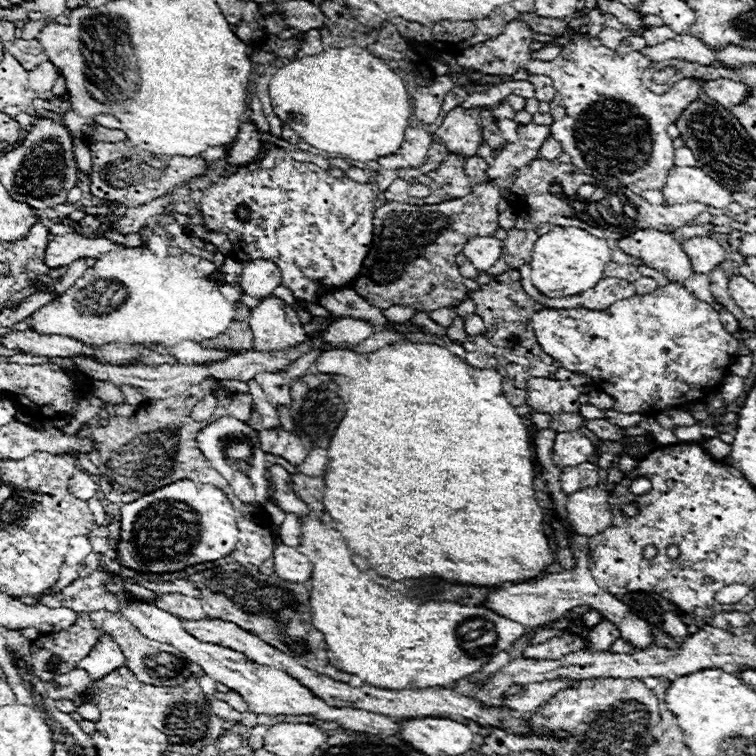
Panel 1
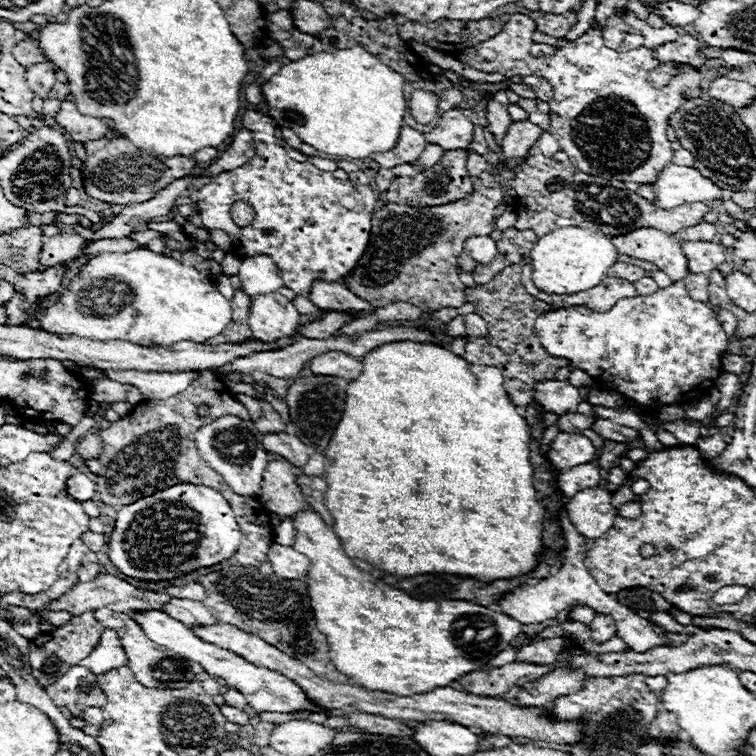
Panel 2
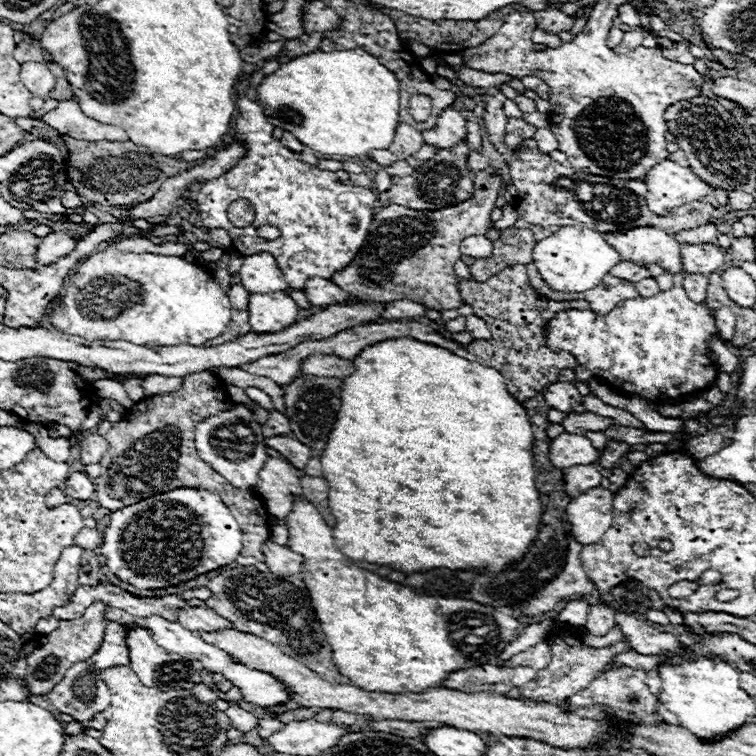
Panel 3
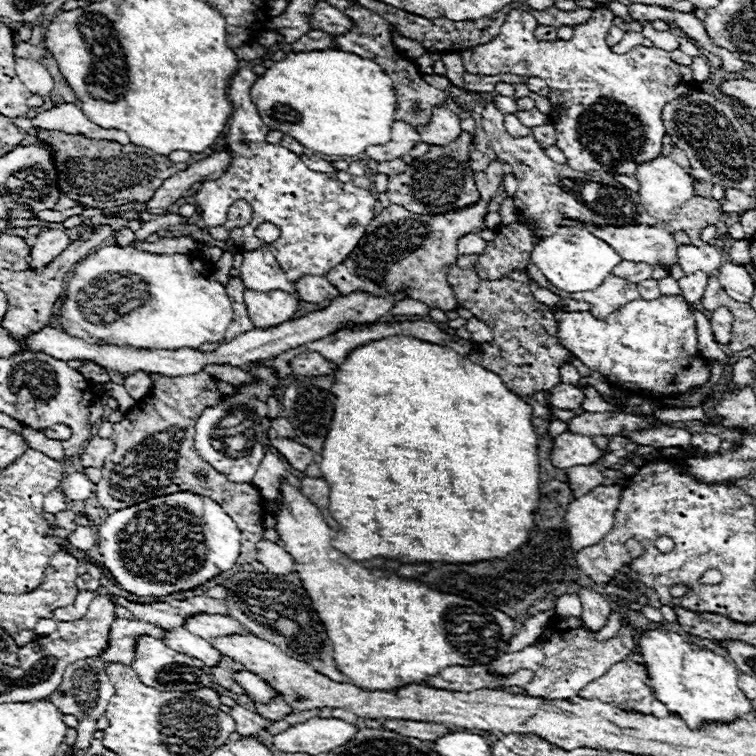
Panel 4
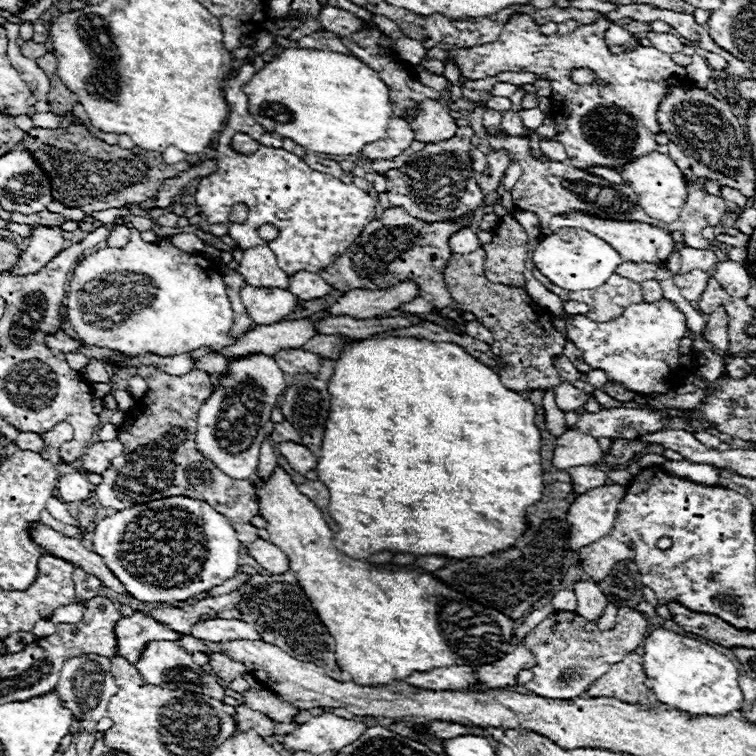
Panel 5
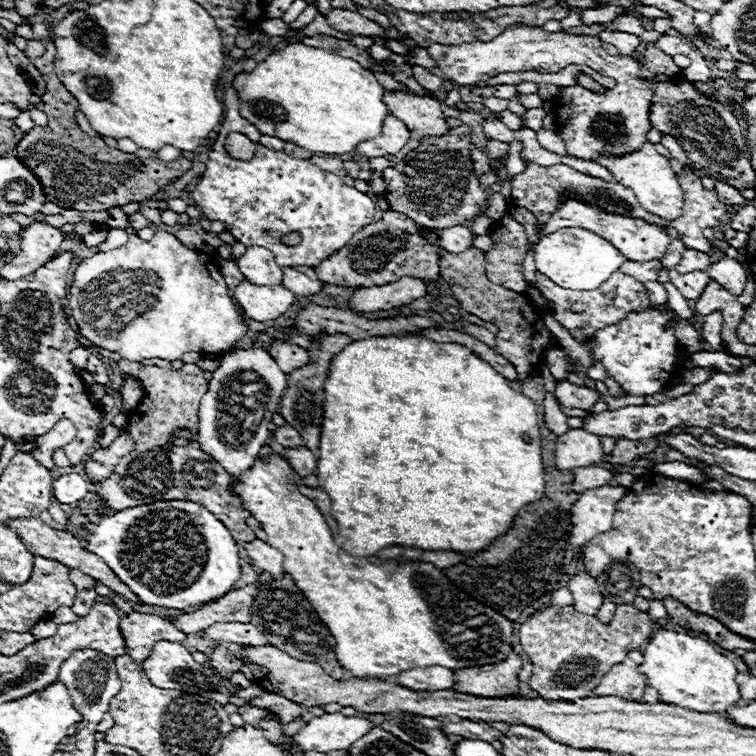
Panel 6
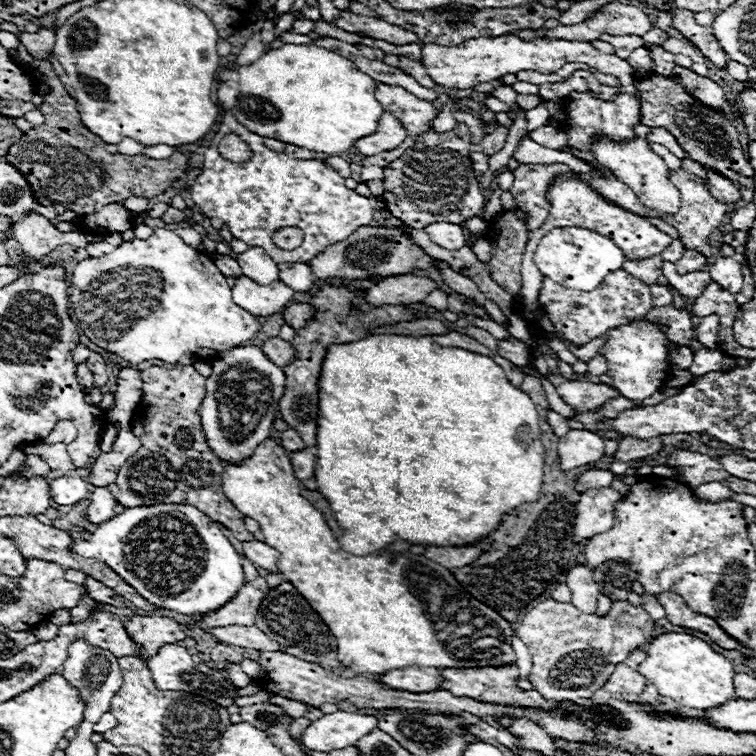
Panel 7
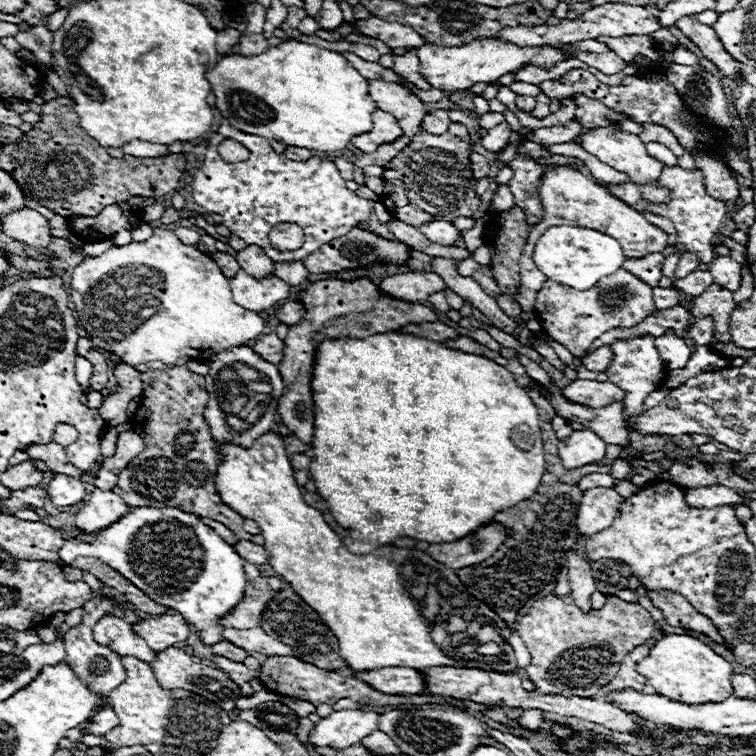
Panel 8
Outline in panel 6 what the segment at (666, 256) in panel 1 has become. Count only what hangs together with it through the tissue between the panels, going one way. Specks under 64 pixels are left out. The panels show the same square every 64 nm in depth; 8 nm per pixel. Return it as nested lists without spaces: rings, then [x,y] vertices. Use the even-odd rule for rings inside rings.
[[[566,196],[560,206],[556,208],[556,212],[550,216],[550,220],[544,224],[544,228],[538,230],[540,236],[546,236],[550,232],[554,232],[556,228],[568,228],[568,224],[576,226],[576,228],[588,228],[590,232],[596,232],[600,236],[604,236],[606,240],[612,240],[612,244],[616,244],[616,248],[620,248],[620,252],[628,258],[628,260],[654,260],[654,258],[662,258],[668,244],[672,242],[672,238],[668,234],[664,234],[656,224],[650,224],[646,220],[640,218],[628,218],[628,216],[620,216],[614,212],[606,212],[598,206],[592,206],[588,202],[582,202],[578,198],[570,198]]]

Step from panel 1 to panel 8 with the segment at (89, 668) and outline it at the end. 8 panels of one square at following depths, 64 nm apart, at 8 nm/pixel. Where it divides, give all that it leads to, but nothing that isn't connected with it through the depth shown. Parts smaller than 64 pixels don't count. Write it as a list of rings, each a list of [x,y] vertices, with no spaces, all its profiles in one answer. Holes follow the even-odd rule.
[[[180,614],[148,618],[148,620],[136,622],[132,626],[136,628],[136,632],[140,632],[140,636],[144,636],[148,646],[156,652],[176,646],[178,642],[186,642],[190,636],[190,628]]]

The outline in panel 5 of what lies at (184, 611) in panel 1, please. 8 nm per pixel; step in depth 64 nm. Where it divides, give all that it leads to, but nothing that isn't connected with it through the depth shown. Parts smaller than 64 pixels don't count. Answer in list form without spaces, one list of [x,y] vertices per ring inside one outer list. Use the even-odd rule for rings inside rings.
[[[206,620],[192,630],[192,636],[208,642],[224,642],[224,640],[262,640],[262,636],[242,620]]]

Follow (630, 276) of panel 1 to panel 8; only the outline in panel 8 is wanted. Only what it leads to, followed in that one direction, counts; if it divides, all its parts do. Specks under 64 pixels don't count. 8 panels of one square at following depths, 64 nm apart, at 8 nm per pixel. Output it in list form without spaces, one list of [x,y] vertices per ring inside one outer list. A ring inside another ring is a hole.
[[[654,252],[644,258],[628,258],[624,262],[624,268],[634,276],[638,276],[640,280],[644,280],[646,284],[650,284],[652,288],[656,288],[658,280],[662,278],[662,262],[664,256],[660,252]]]

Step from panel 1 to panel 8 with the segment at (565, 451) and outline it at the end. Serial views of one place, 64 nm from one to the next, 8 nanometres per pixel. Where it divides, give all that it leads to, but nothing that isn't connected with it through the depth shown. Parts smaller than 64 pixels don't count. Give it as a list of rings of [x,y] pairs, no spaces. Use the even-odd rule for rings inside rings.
[[[574,430],[568,438],[560,440],[558,456],[566,468],[580,468],[604,458],[606,442],[592,430]]]

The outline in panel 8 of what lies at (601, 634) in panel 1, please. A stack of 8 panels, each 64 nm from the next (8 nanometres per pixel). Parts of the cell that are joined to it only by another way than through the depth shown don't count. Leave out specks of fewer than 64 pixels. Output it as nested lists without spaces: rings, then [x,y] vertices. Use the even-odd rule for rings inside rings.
[[[568,552],[568,578],[570,578],[570,588],[572,594],[576,596],[576,604],[580,604],[580,608],[588,610],[590,606],[590,594],[596,590],[596,582],[592,578],[592,570],[588,560],[584,560],[578,552]]]

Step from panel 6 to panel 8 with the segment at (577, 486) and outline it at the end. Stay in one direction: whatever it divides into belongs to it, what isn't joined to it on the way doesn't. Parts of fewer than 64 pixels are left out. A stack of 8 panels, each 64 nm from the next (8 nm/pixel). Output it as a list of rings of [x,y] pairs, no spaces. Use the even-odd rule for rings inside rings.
[[[588,474],[578,482],[580,490],[588,490],[588,488],[612,488],[616,484],[616,480],[610,474]]]

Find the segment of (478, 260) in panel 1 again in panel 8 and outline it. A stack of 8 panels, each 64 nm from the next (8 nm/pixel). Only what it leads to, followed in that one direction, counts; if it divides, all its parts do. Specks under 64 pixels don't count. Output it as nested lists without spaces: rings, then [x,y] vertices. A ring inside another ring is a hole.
[[[434,220],[434,222],[424,222],[420,224],[420,232],[424,232],[424,236],[428,236],[428,240],[438,242],[438,244],[454,244],[458,242],[460,232],[444,220]]]

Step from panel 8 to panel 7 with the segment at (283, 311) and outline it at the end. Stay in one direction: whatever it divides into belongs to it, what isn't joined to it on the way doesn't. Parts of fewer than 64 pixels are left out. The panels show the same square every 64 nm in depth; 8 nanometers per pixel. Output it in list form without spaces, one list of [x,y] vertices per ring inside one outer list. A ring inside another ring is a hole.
[[[290,304],[288,308],[284,308],[282,316],[284,316],[284,322],[292,328],[302,328],[306,324],[308,318],[312,318],[314,310],[310,304]]]

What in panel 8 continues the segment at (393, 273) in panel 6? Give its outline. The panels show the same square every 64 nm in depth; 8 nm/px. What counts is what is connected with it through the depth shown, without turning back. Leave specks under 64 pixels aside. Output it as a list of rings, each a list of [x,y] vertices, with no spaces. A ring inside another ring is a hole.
[[[352,228],[346,236],[340,236],[328,244],[324,244],[320,250],[312,252],[308,258],[302,260],[302,264],[312,272],[312,274],[324,274],[324,272],[340,272],[340,270],[352,270],[352,268],[360,268],[366,264],[374,264],[374,262],[392,262],[392,264],[404,264],[408,260],[408,246],[406,244],[394,244],[390,240],[384,240],[372,232],[360,230],[360,228]]]

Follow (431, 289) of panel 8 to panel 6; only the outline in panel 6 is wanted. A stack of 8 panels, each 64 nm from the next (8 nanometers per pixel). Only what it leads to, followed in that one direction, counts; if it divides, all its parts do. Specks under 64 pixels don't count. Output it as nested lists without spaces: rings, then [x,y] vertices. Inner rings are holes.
[[[402,276],[396,282],[356,290],[350,298],[350,308],[360,314],[364,314],[364,312],[374,314],[380,310],[400,308],[418,298],[424,298],[426,294],[428,294],[428,284],[424,284],[424,280],[418,280],[412,276]]]

